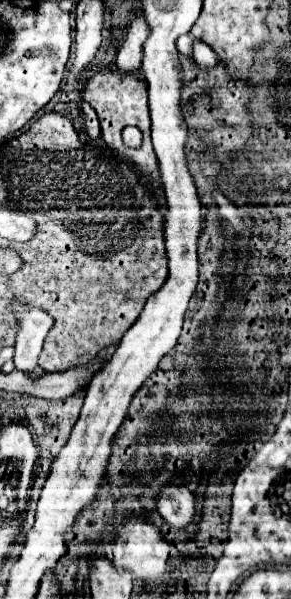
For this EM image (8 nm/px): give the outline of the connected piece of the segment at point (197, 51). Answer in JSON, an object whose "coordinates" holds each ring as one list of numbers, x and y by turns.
{"coordinates":[[193,39,193,59,195,59,195,61,199,63,199,67,205,69,205,71,209,71,211,67,215,67,215,63,217,63,215,51,213,51,207,43,203,43,203,41,199,41,199,39]]}

